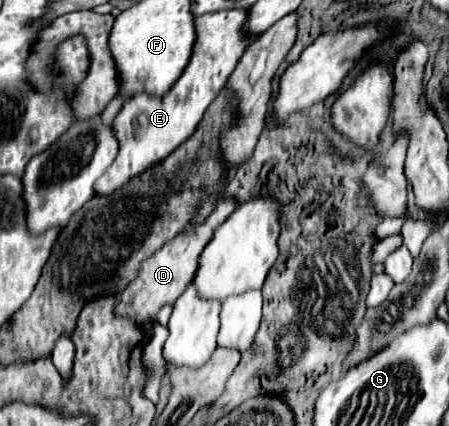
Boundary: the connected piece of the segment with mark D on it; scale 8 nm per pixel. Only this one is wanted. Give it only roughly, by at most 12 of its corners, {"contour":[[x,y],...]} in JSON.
{"contour":[[217,200],[199,226],[143,260],[117,314],[155,318],[191,284],[215,228],[239,206]]}

